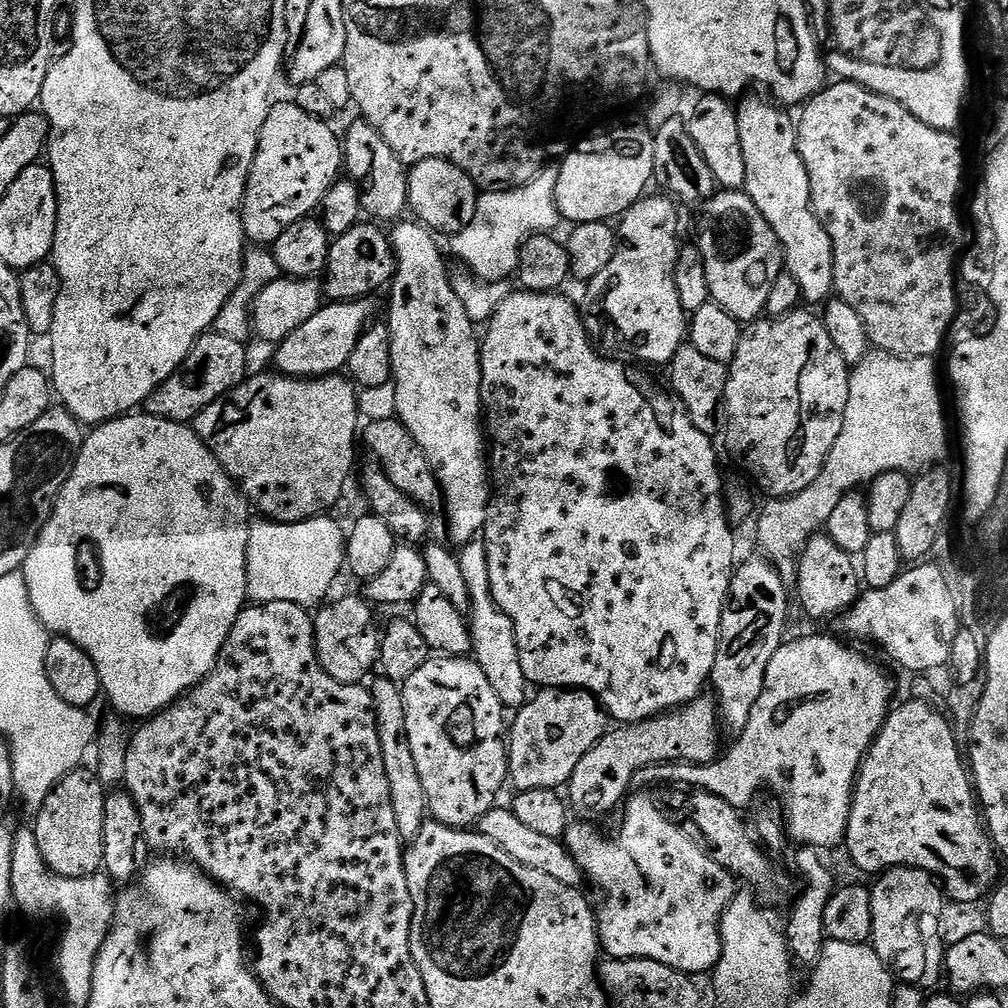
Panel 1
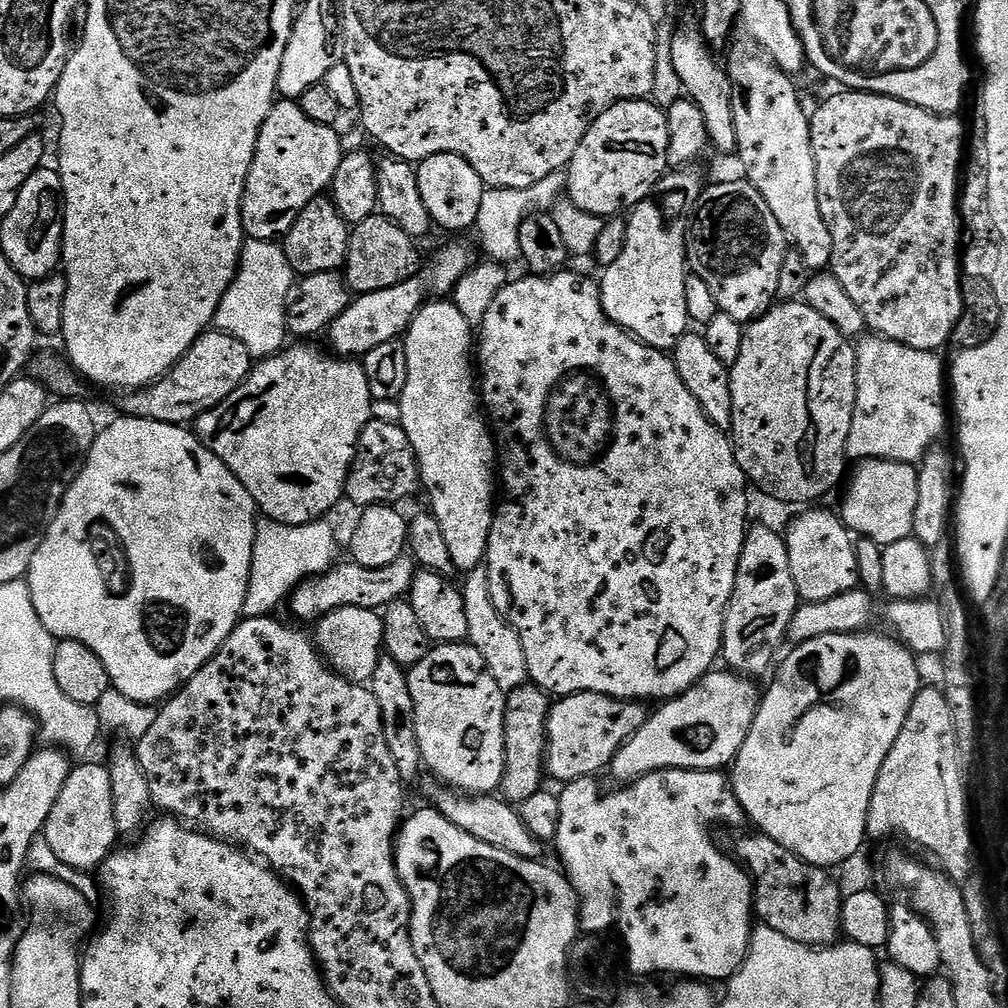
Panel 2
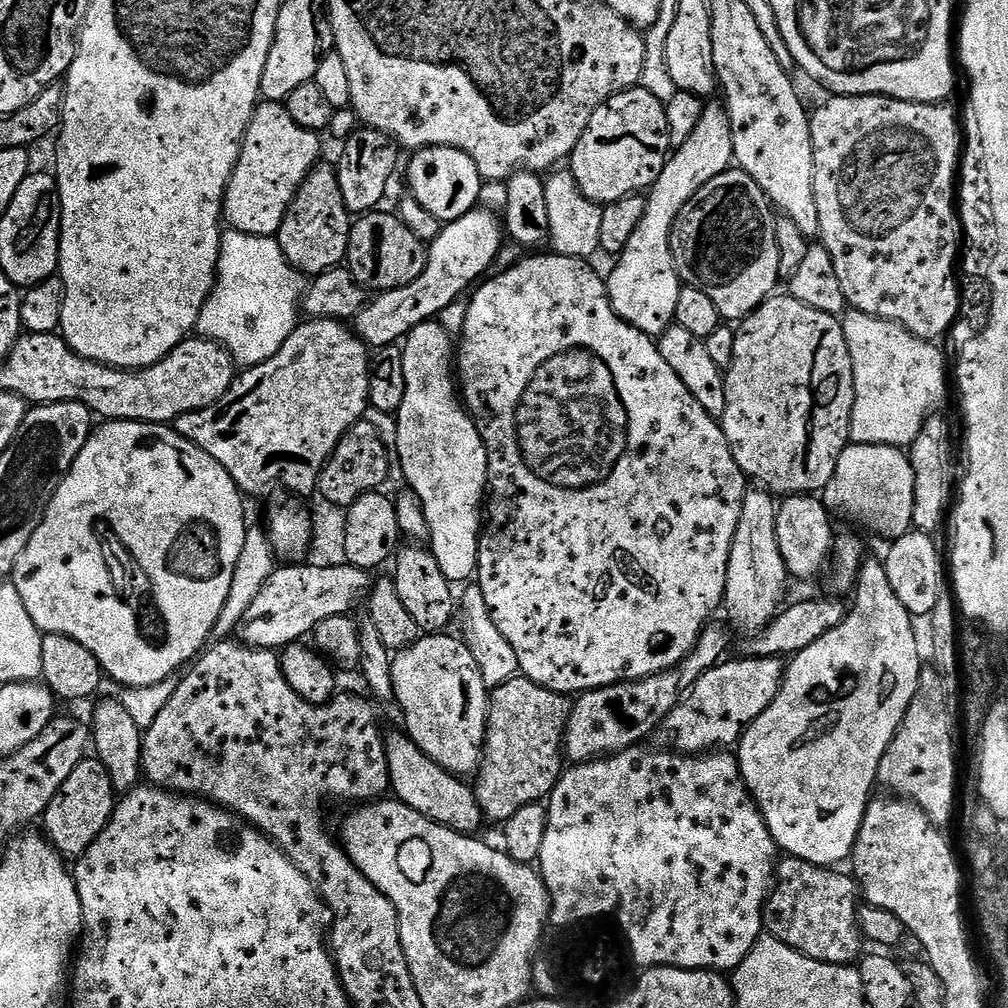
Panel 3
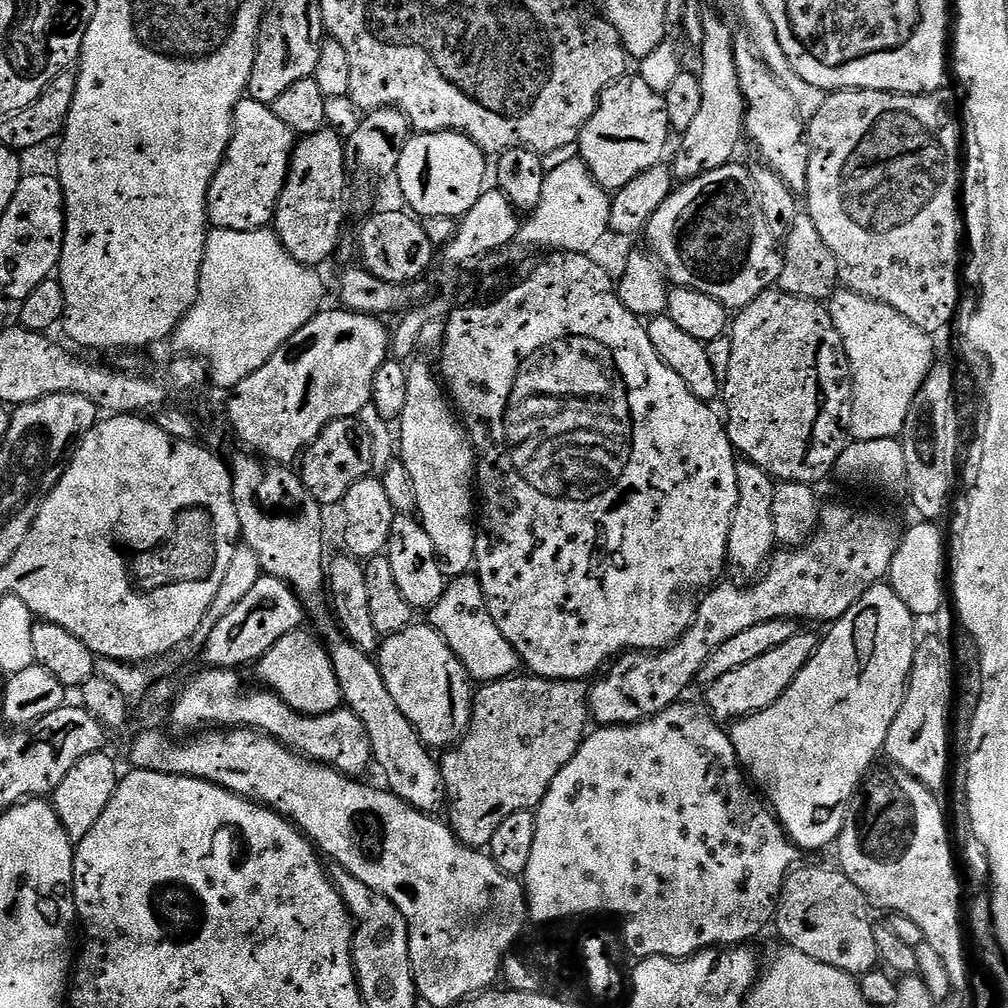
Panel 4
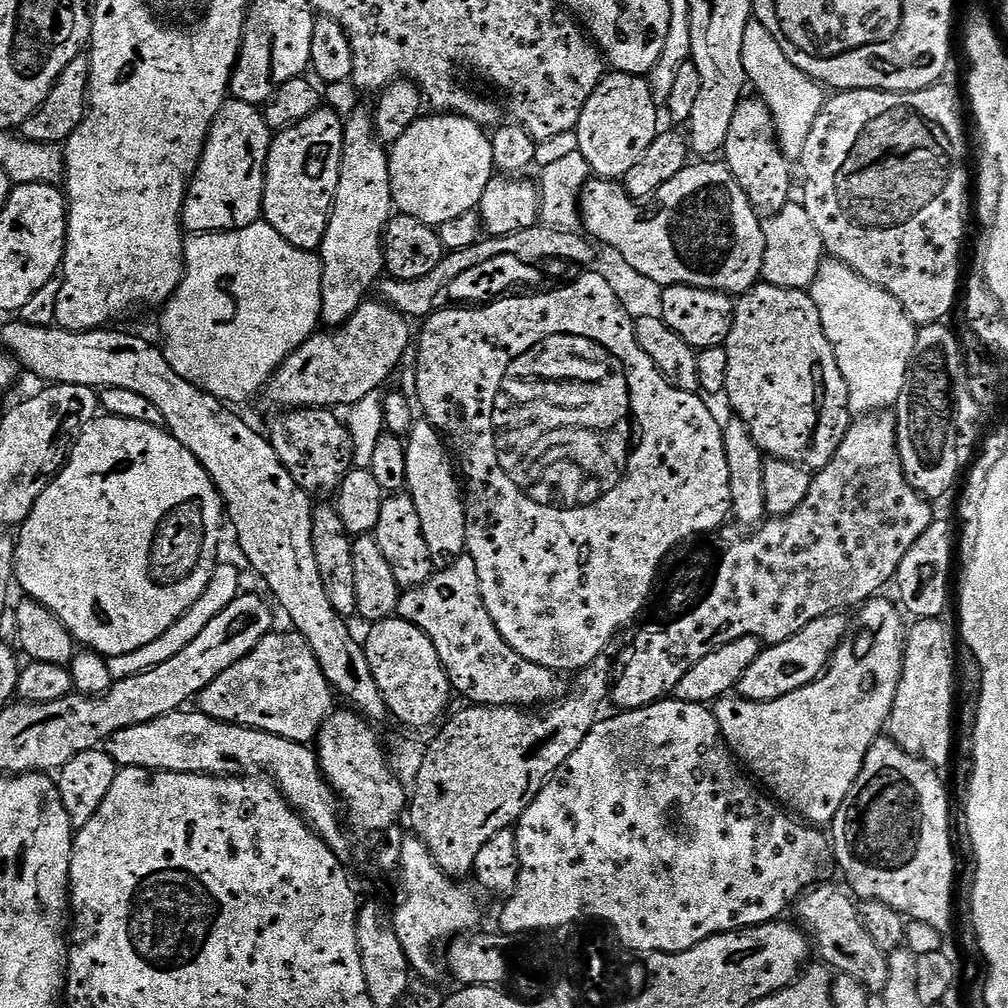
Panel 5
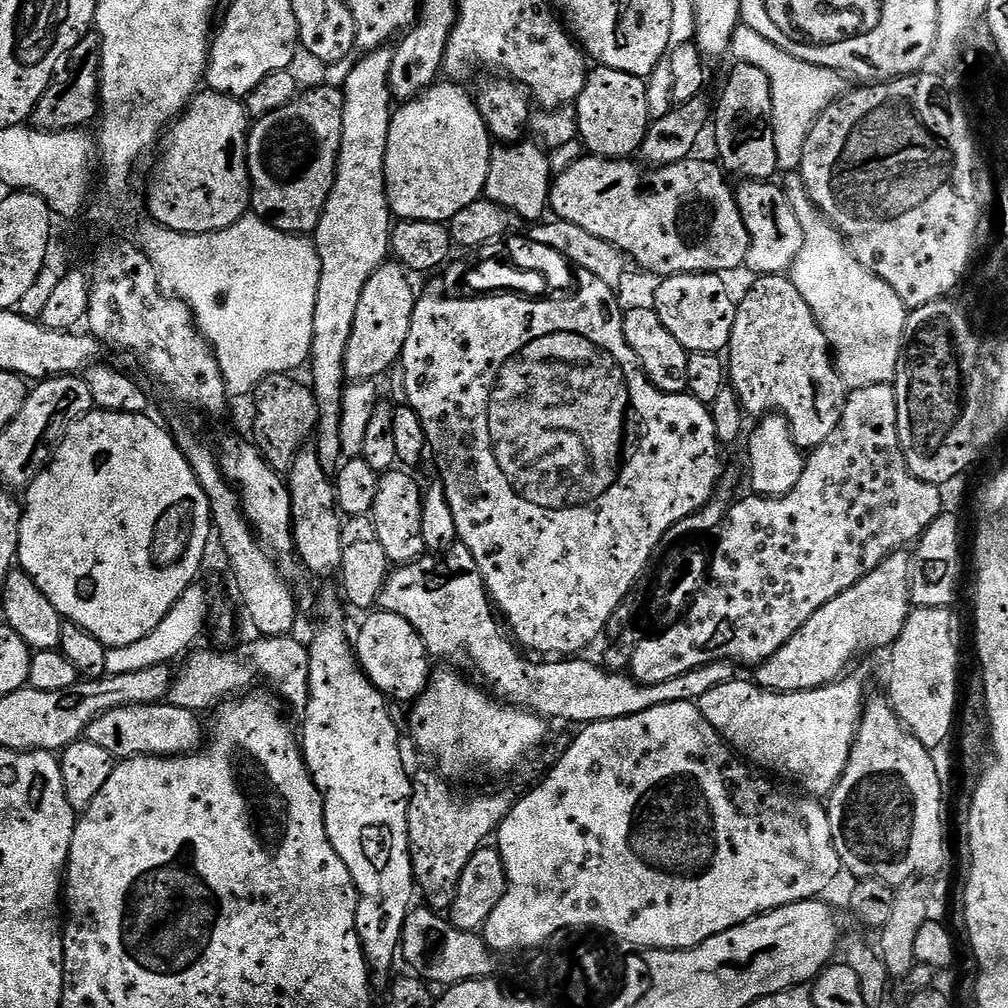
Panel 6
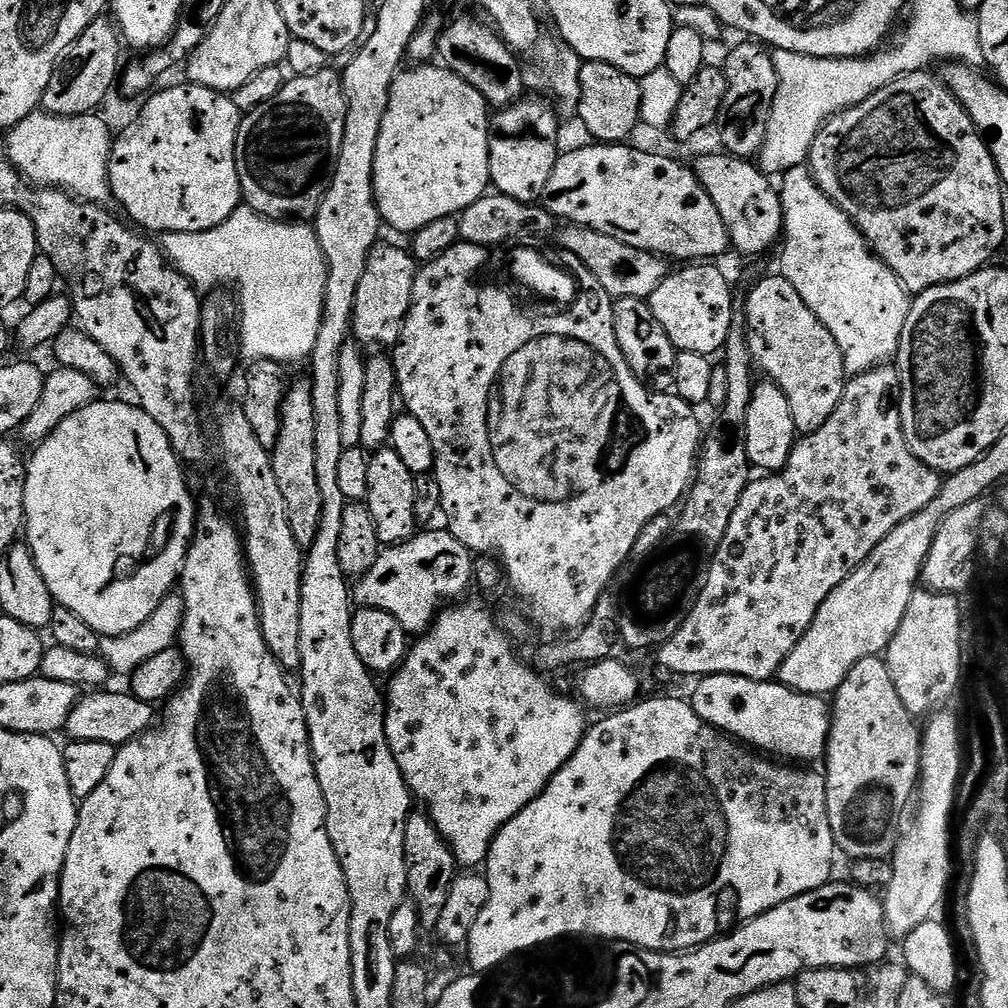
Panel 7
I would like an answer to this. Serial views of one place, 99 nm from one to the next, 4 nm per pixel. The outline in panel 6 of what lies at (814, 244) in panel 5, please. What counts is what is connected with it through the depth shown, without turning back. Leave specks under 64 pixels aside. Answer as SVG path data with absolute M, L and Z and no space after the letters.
M744 180L741 188L735 189L736 201L752 239L752 246L746 261L747 267L753 268L760 276L778 276L787 273L804 245L802 222L790 202L787 191L776 182L762 180Z

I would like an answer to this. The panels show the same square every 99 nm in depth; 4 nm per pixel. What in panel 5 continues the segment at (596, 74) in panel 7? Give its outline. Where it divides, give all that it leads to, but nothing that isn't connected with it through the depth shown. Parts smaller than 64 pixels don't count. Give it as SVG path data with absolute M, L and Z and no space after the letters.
M613 71L600 81L580 111L574 131L580 152L597 177L619 181L658 135L656 100L648 82L643 76Z

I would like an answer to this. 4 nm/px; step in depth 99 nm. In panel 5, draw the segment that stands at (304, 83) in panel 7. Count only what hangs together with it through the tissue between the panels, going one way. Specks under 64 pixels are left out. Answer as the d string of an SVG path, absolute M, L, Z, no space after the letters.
M321 106L314 110L312 114L302 118L300 122L294 122L289 128L281 128L272 137L272 145L268 147L268 160L264 163L264 206L262 209L263 223L270 225L286 242L298 246L307 252L316 252L320 247L322 238L326 234L328 225L328 213L332 210L332 198L336 194L338 186L338 174L340 173L340 163L342 162L342 146L344 145L344 120L342 116L336 113L332 108Z

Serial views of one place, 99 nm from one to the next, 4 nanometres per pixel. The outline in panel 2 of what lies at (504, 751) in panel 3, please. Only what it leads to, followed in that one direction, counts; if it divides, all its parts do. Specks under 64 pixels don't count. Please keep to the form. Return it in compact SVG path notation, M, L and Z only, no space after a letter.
M528 684L516 688L505 699L502 725L505 765L500 794L509 803L519 804L541 789L540 778L544 776L544 728L549 707L549 697L540 689Z

